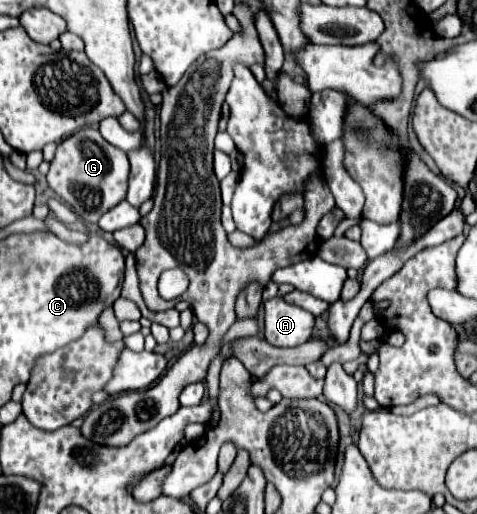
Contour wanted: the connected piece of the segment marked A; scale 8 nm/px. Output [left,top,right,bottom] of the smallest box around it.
[263,297,315,347]

